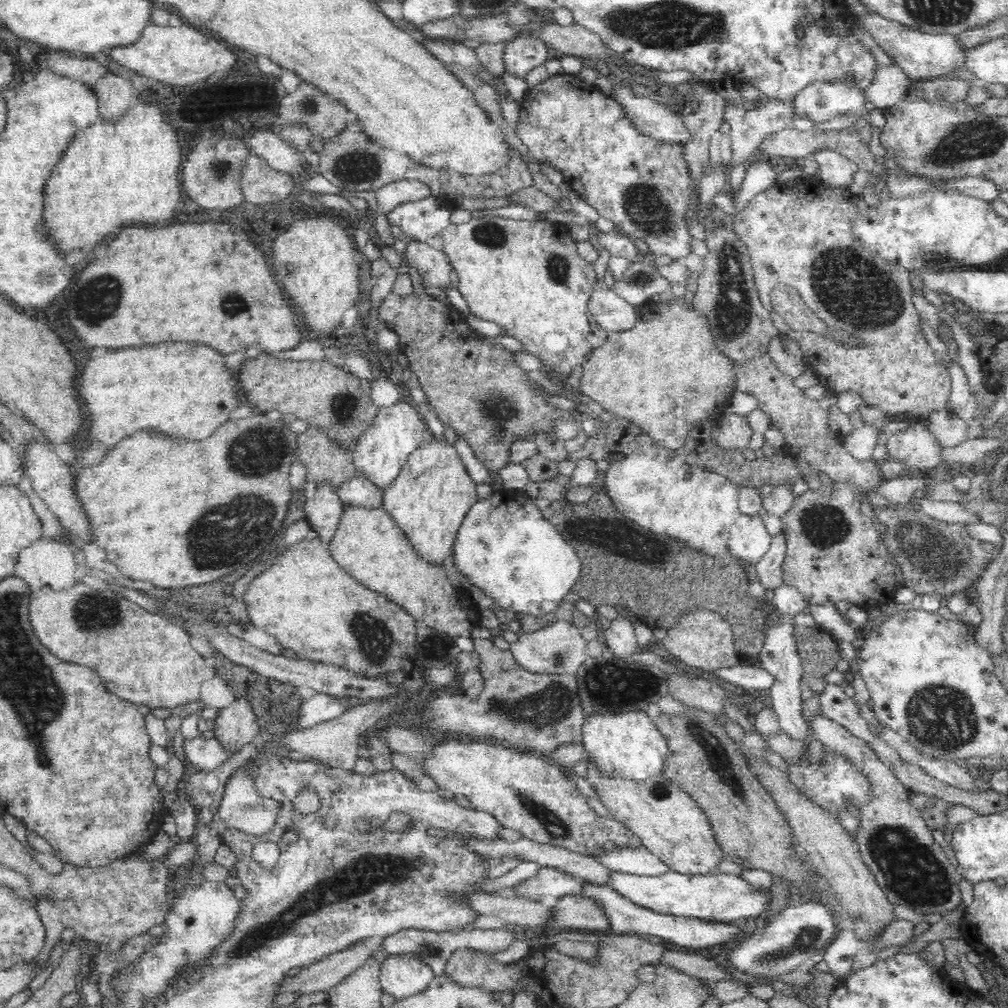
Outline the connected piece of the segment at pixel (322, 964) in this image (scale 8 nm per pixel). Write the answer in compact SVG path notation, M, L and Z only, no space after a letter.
M366 936L352 946L338 952L318 958L317 962L296 976L288 977L293 990L300 994L310 994L320 991L329 991L346 976L354 973L372 958L378 956L378 950L383 943L381 936Z

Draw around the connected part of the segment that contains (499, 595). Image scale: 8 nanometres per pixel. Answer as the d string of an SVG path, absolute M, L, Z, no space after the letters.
M506 489L494 491L486 499L477 499L458 529L453 546L453 562L457 570L486 594L491 594L493 604L524 615L544 616L560 606L574 582L580 576L580 559L576 549L546 520L530 496Z

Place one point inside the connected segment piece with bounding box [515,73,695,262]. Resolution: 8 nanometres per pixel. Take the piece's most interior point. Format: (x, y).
(641, 184)

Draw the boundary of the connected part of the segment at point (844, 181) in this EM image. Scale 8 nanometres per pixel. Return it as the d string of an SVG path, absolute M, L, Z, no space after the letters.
M828 149L815 152L814 160L818 167L814 176L820 178L820 182L826 187L848 189L859 169L853 160Z

